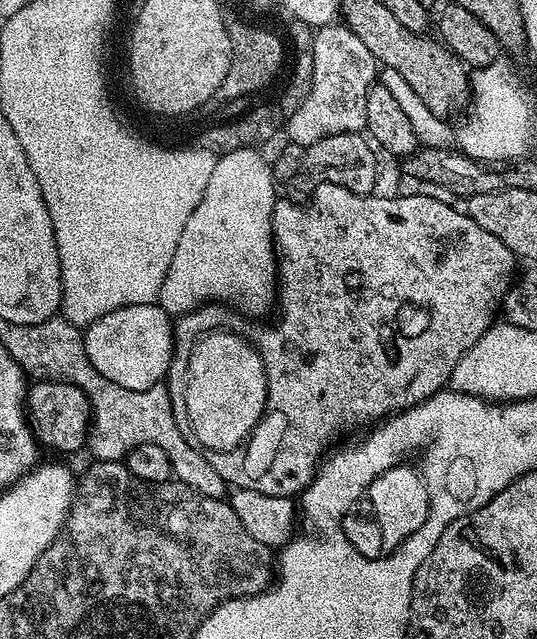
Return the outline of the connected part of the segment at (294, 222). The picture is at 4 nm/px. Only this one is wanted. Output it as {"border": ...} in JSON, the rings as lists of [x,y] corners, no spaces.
{"border":[[[320,184],[311,193],[310,199],[312,199],[312,201],[310,201],[309,204],[291,204],[290,201],[280,198],[277,199],[276,205],[272,207],[272,247],[276,249],[278,312],[280,308],[280,315],[277,315],[275,319],[272,320],[276,328],[272,328],[272,332],[264,332],[264,352],[268,352],[268,376],[272,376],[272,400],[304,400],[304,422],[302,422],[302,426],[300,426],[300,432],[298,432],[298,430],[290,430],[290,432],[284,436],[284,442],[282,442],[284,448],[280,448],[280,454],[276,456],[270,472],[264,472],[264,474],[258,476],[258,484],[254,484],[254,486],[256,486],[256,490],[262,494],[295,497],[297,494],[303,493],[316,476],[318,461],[329,451],[328,443],[330,443],[335,436],[342,435],[347,428],[352,428],[355,424],[369,423],[368,425],[371,425],[373,422],[383,421],[385,418],[397,412],[405,412],[406,409],[413,408],[415,404],[420,404],[426,398],[430,398],[436,392],[441,391],[441,389],[451,381],[454,366],[458,366],[462,354],[466,354],[466,350],[470,350],[470,346],[474,346],[474,342],[478,342],[478,338],[482,338],[482,334],[486,334],[486,330],[492,327],[494,321],[497,319],[498,313],[501,311],[504,295],[508,293],[509,288],[511,288],[514,283],[514,273],[517,271],[516,264],[518,265],[518,257],[516,257],[499,238],[494,238],[494,234],[482,230],[482,226],[478,226],[478,222],[474,222],[474,218],[470,218],[467,211],[460,209],[459,212],[458,209],[451,208],[451,206],[447,204],[447,202],[449,203],[447,199],[444,199],[445,201],[439,200],[436,196],[376,195],[377,194],[369,194],[360,196],[358,193],[346,190],[337,184]]]}

